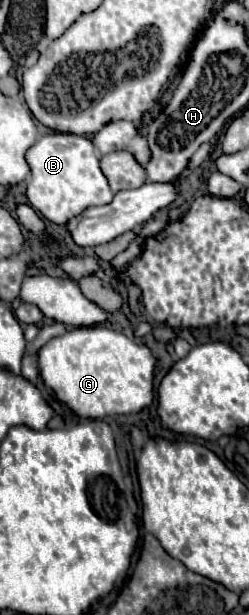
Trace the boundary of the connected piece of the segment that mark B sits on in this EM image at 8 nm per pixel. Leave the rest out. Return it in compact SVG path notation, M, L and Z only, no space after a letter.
M48 133L42 135L26 153L30 165L28 201L48 221L64 225L72 215L80 215L86 207L106 205L112 201L108 179L100 169L100 157L88 137L72 133Z

